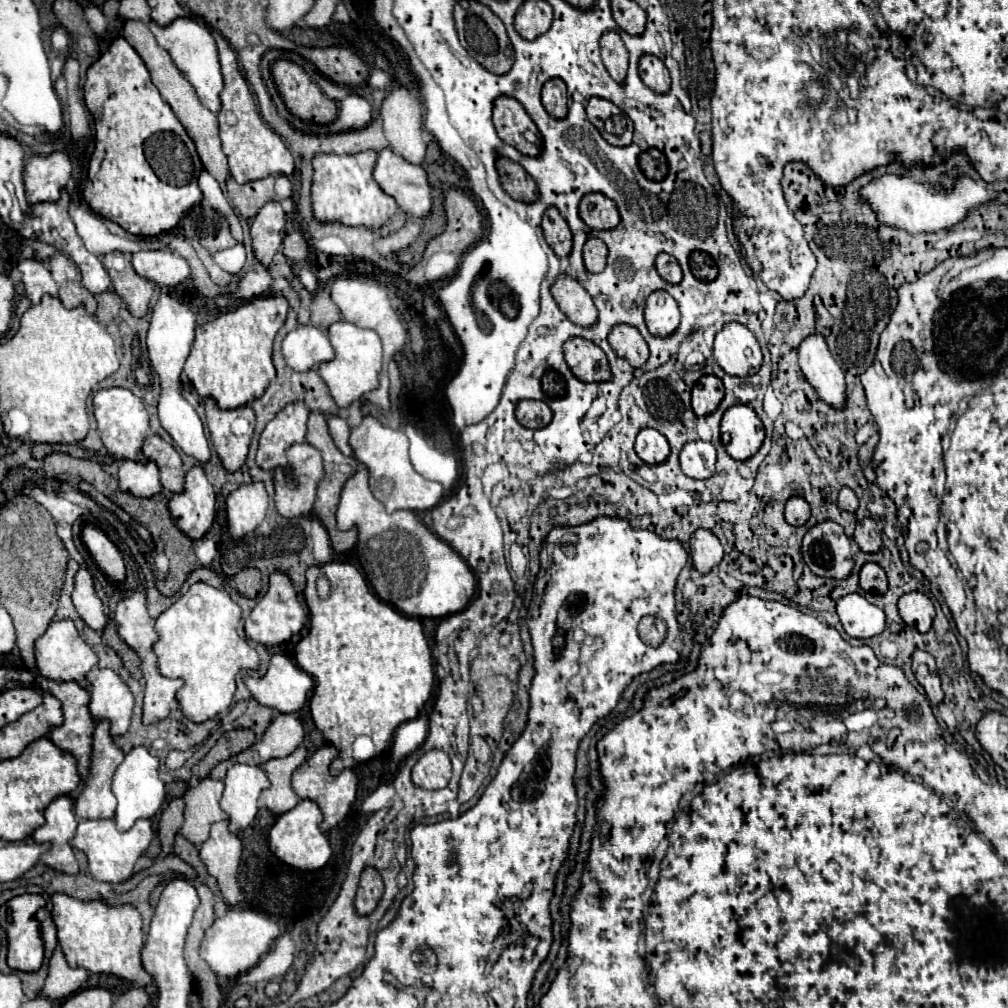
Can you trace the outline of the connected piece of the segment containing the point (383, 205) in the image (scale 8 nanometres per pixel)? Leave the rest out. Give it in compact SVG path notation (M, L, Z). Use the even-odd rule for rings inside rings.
M374 150L358 154L318 154L314 156L314 184L312 184L312 208L314 218L324 222L342 222L346 226L380 228L396 210L398 204L388 196L372 178L372 170L378 154Z

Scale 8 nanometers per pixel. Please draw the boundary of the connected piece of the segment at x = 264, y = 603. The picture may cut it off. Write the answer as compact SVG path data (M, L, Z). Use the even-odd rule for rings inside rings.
M274 572L270 576L270 588L264 594L264 598L260 598L260 602L254 606L254 610L250 612L250 616L246 618L246 636L262 646L278 646L282 642L288 642L292 634L300 632L302 626L308 621L302 603L298 602L298 594L288 578L288 574L284 572Z

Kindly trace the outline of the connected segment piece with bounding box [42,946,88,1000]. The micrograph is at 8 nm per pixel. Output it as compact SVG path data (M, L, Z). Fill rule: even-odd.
M56 946L42 994L52 1000L62 1000L76 994L86 984L86 980L88 980L88 972L84 968L70 968L64 960L62 948Z

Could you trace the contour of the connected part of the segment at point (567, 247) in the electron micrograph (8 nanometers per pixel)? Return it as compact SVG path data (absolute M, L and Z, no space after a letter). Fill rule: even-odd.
M556 208L546 210L542 218L542 230L546 242L550 244L556 256L564 258L568 256L568 252L572 252L572 232Z

